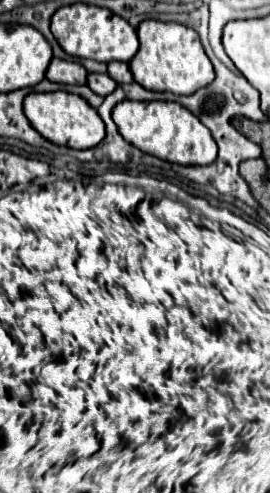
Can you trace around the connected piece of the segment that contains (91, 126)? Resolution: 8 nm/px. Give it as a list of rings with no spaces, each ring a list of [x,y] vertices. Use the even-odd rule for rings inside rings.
[[[42,92],[42,94],[28,94],[24,98],[24,114],[30,120],[30,124],[50,142],[60,144],[60,146],[68,146],[68,148],[78,148],[78,150],[86,150],[86,148],[94,148],[96,144],[100,144],[106,136],[104,130],[104,122],[98,116],[98,112],[78,94],[70,94],[70,92]]]

